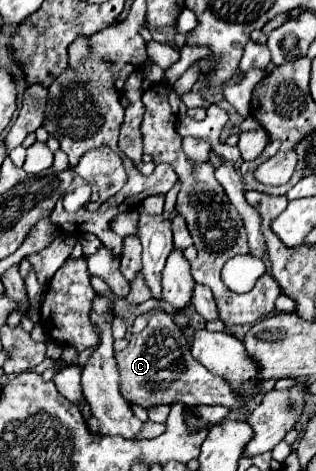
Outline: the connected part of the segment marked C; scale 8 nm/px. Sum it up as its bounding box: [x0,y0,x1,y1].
[116,310,240,408]

